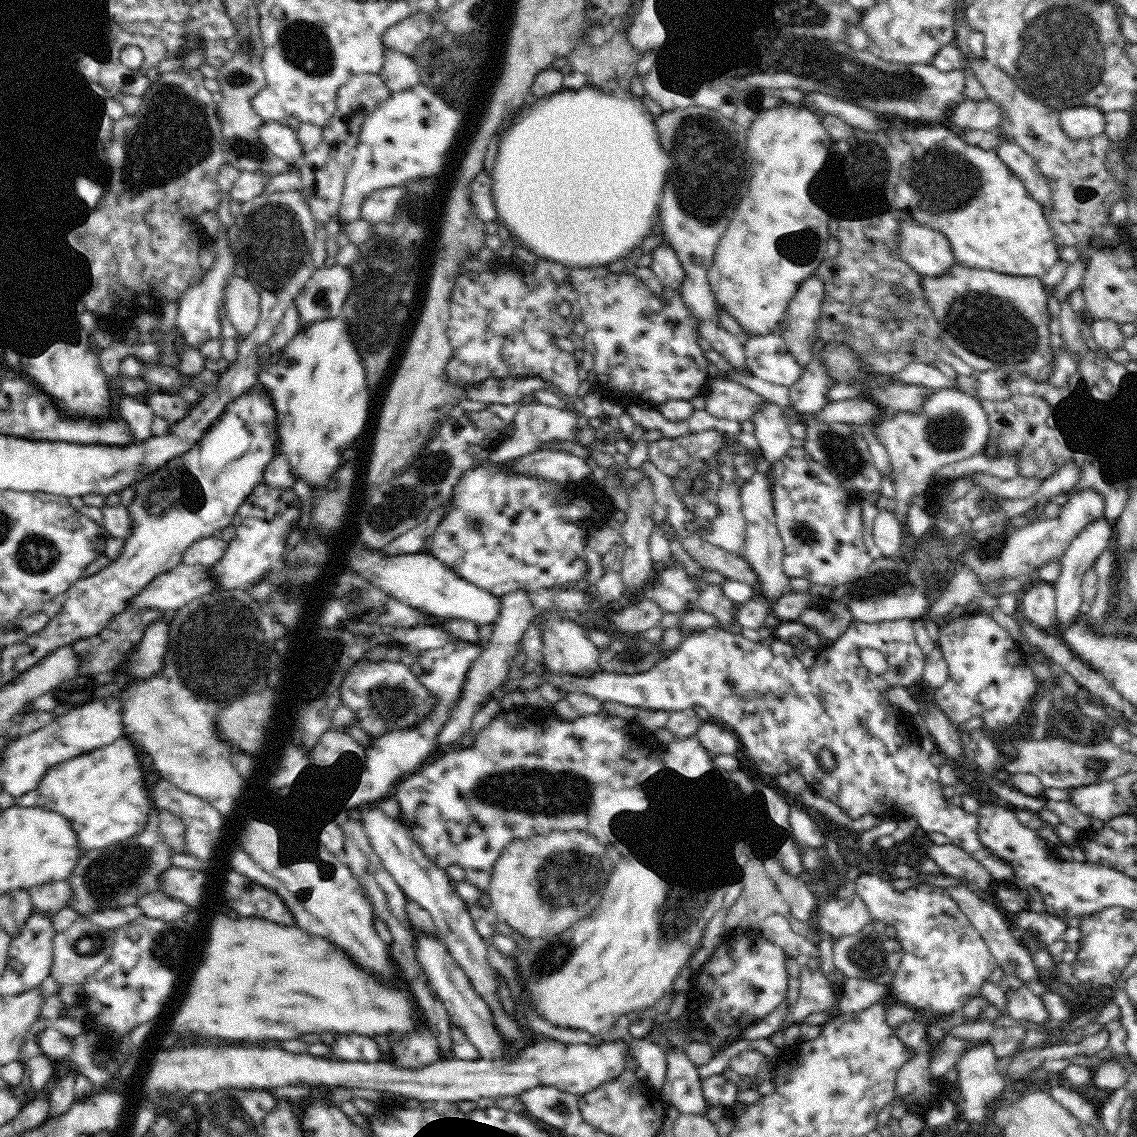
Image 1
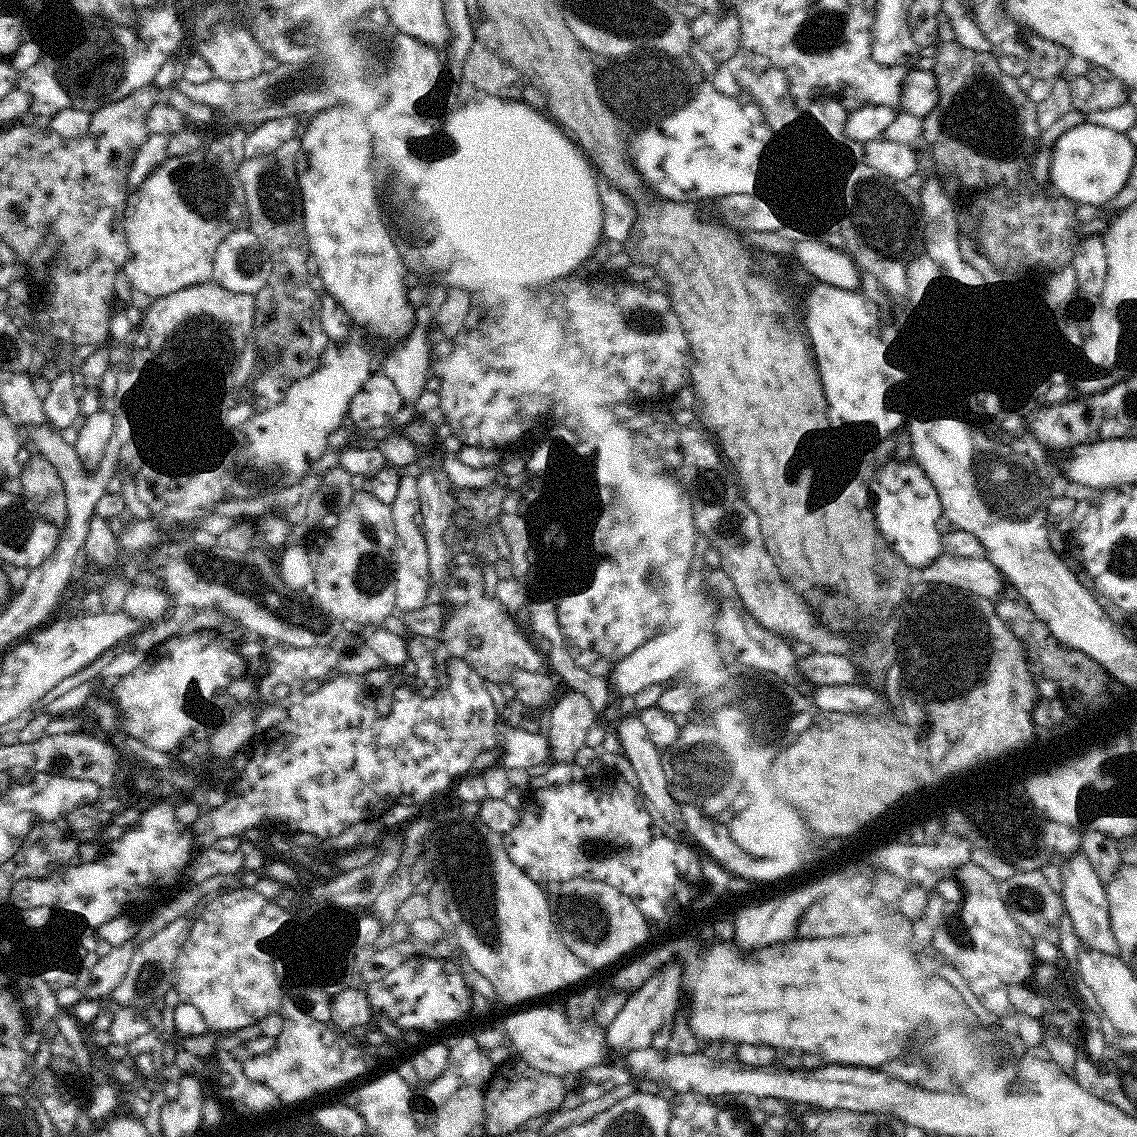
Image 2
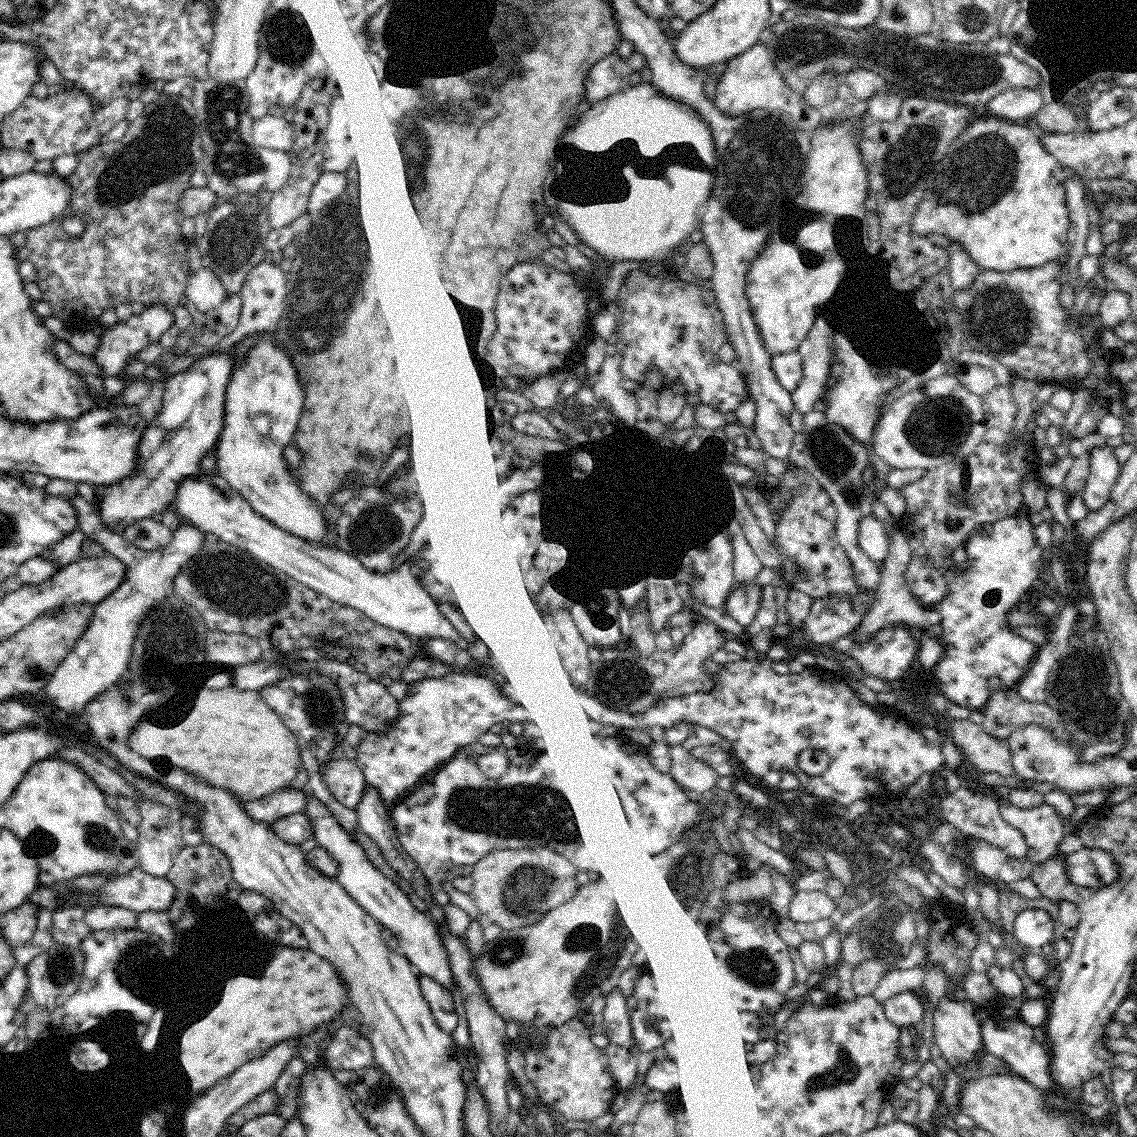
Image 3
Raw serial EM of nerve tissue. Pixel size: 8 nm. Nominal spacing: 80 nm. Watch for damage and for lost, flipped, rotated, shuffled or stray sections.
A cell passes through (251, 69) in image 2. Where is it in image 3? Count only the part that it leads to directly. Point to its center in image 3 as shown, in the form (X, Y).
(964, 12)

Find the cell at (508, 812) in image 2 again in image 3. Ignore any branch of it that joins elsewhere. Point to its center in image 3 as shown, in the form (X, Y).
(688, 774)

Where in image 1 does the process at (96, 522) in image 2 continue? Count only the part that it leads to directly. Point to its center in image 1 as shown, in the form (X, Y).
(1083, 553)

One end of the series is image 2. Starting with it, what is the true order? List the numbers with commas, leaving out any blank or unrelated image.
2, 1, 3

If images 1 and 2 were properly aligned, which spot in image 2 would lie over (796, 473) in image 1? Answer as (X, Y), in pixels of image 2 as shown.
(374, 517)

